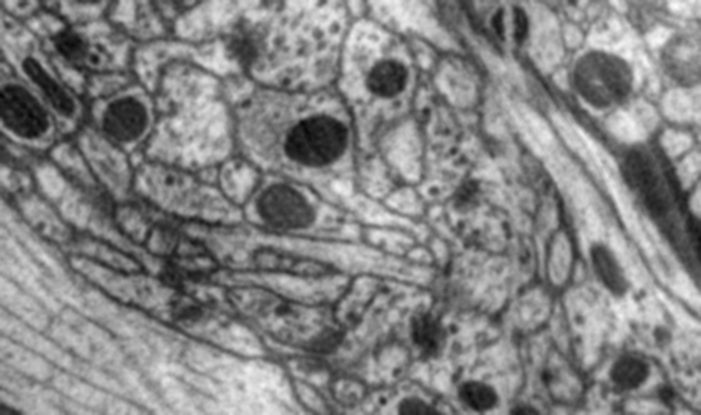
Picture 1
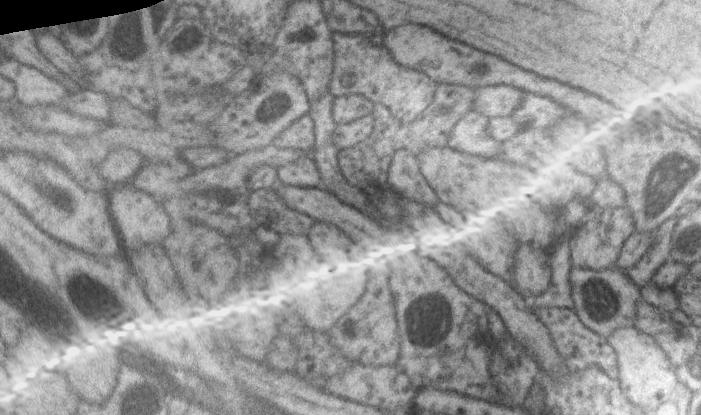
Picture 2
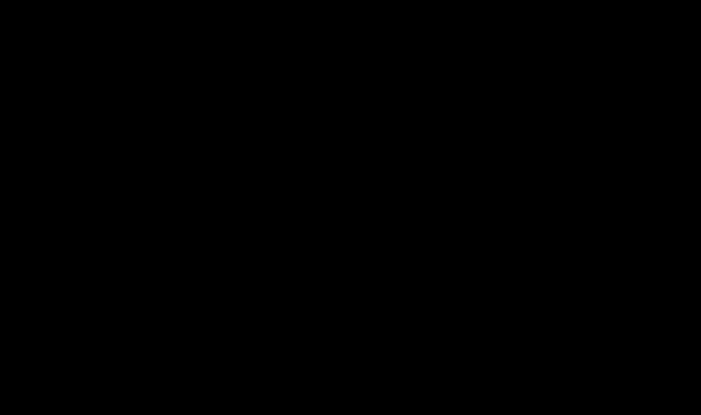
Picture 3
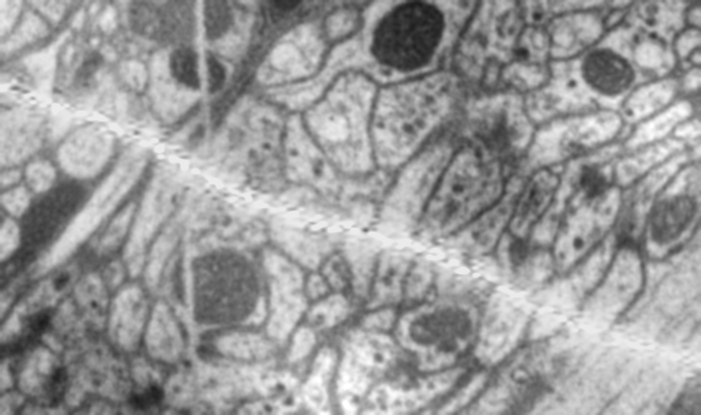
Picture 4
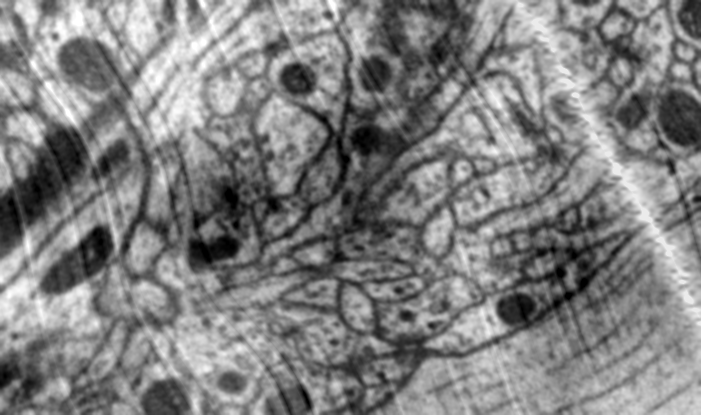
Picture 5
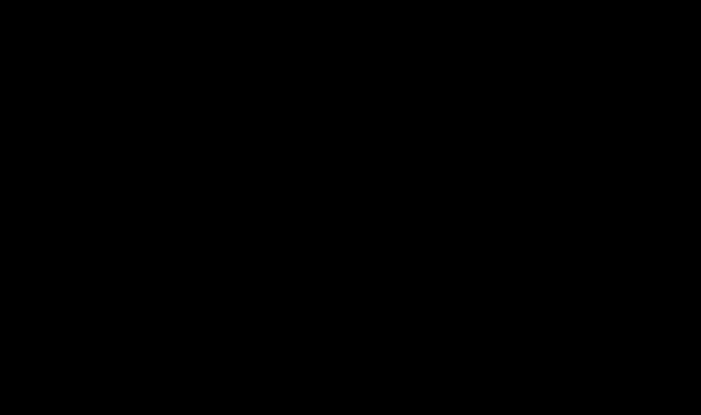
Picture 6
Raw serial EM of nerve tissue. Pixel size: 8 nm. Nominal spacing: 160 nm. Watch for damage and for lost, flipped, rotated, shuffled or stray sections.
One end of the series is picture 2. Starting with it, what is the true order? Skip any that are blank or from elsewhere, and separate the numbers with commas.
2, 5, 1, 4

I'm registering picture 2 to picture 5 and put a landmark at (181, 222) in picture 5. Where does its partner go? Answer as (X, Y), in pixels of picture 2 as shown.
(172, 221)

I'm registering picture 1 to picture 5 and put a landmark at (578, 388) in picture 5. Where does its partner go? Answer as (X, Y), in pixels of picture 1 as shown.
(123, 373)

